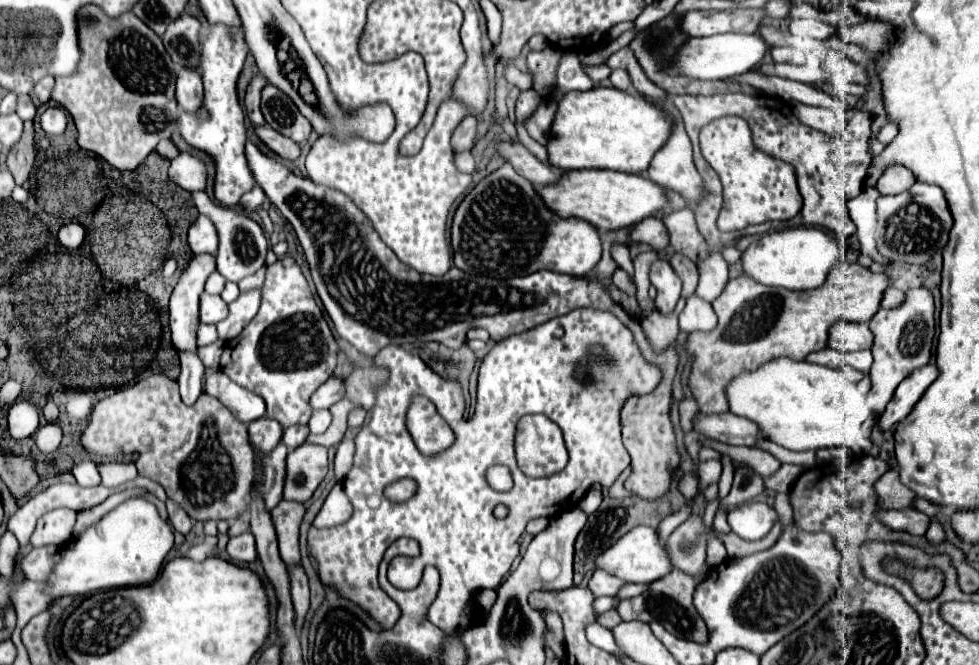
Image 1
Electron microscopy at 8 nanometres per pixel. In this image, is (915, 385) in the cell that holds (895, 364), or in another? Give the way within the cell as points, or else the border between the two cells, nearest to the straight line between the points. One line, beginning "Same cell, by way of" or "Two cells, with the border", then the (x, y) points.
Two cells, with the border (878, 416), (882, 415), (882, 412), (886, 409), (896, 388), (912, 372), (930, 363)

